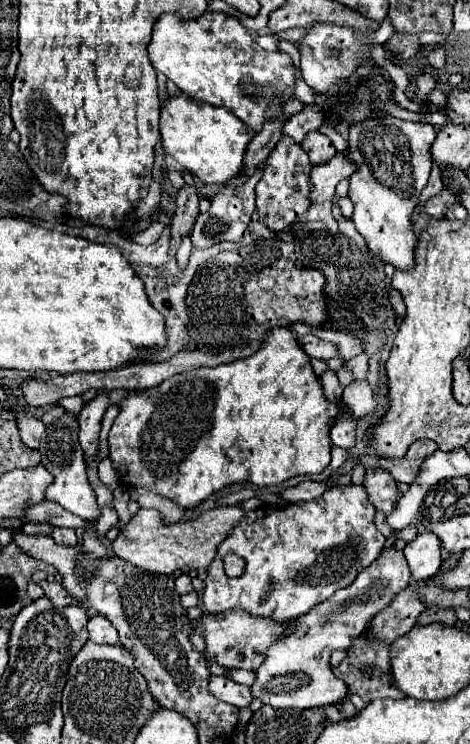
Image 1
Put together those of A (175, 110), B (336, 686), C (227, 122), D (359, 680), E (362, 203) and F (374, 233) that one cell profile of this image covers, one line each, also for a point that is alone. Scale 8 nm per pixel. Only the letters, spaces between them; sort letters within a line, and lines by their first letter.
A C
B
D
E F

